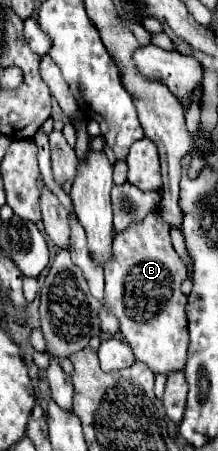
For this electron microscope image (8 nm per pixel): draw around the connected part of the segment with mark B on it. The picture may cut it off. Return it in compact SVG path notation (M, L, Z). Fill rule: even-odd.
M148 215L138 225L132 225L128 231L118 233L114 237L114 261L104 269L106 273L106 295L104 307L112 311L118 319L122 339L132 347L138 361L146 363L152 373L174 373L182 371L186 363L188 351L188 327L186 327L186 299L180 299L180 283L186 279L186 265L172 249L168 237L168 223L160 219L160 215Z

